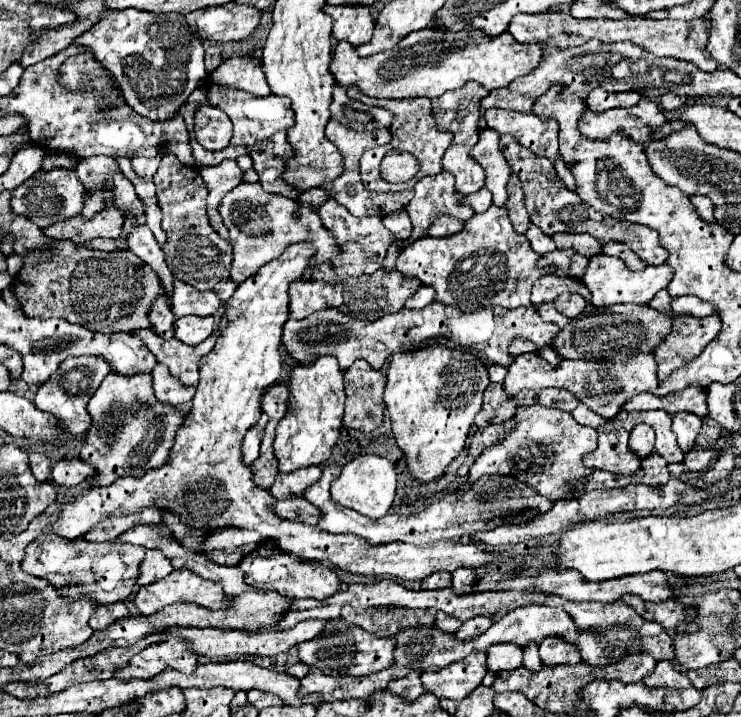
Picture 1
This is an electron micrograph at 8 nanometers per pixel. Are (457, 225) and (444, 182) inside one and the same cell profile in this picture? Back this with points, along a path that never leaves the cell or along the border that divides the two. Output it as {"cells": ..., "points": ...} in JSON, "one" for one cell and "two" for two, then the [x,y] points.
{"cells":"two","points":[[425,235],[428,226],[436,218],[442,217],[444,214],[450,214],[451,217],[466,220]]}

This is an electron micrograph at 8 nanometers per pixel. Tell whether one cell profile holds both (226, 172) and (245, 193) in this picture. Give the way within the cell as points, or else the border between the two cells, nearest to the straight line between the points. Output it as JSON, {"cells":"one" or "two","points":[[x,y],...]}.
{"cells":"two","points":[[229,240],[229,230],[225,227],[222,217],[219,215],[218,206],[221,199],[229,191],[232,191],[243,182]]}

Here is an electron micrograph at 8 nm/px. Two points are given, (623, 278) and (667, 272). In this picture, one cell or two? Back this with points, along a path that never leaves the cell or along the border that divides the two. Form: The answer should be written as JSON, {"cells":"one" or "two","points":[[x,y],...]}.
{"cells":"one","points":[[643,284]]}

